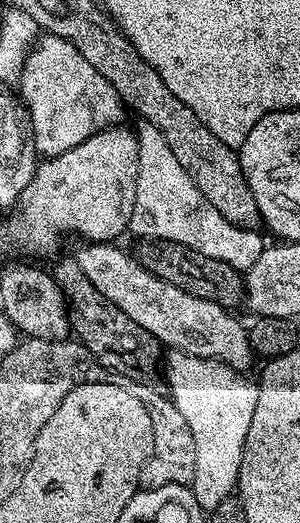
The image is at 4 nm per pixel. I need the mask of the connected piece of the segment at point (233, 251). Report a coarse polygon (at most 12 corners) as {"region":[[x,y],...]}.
{"region":[[142,123],[128,231],[248,270],[260,231],[203,206],[160,130]]}

